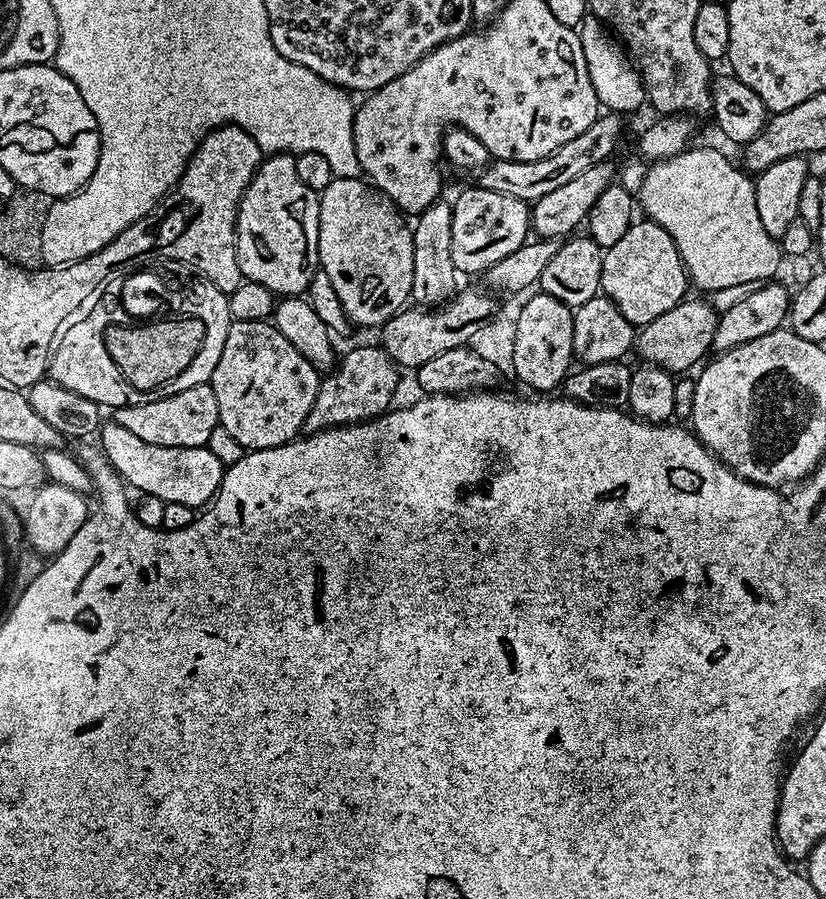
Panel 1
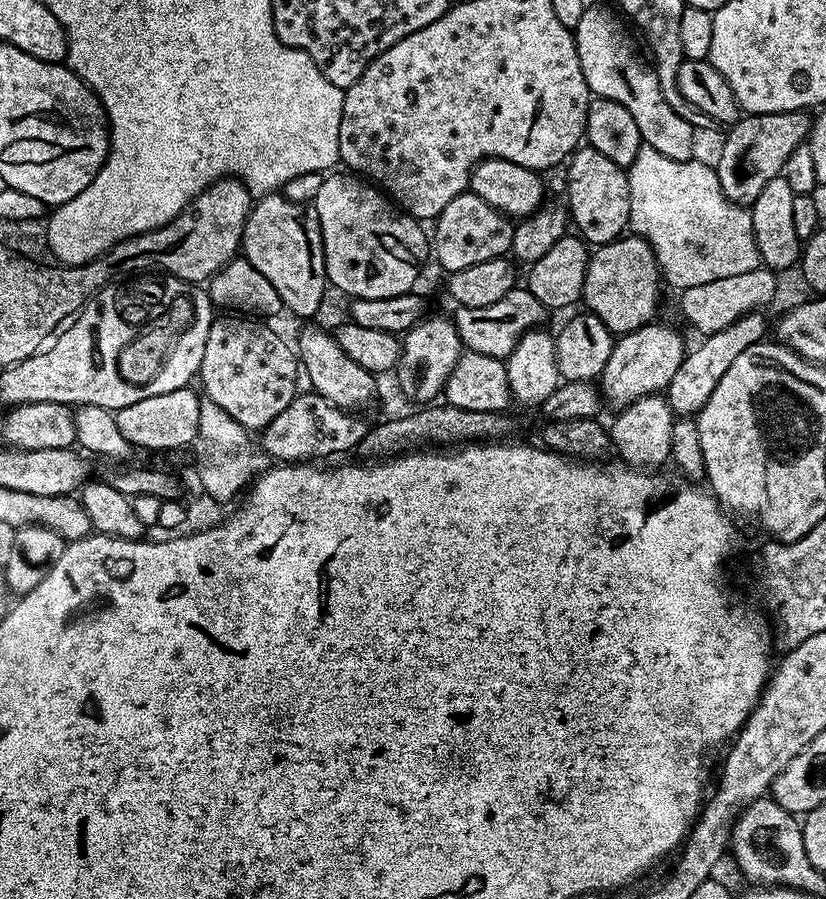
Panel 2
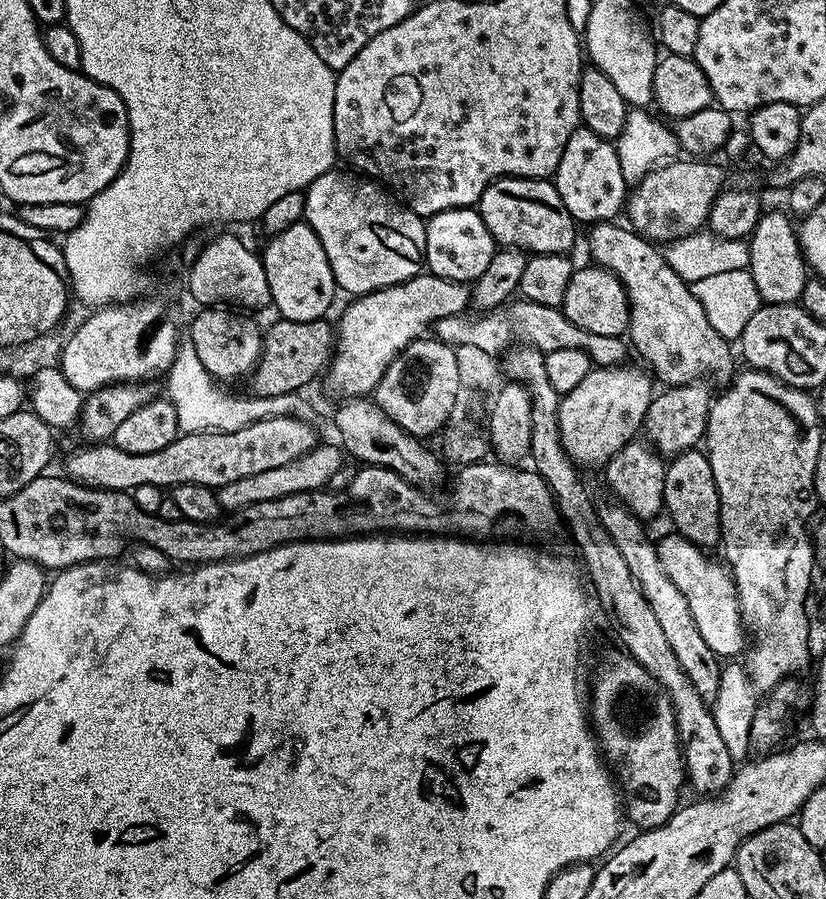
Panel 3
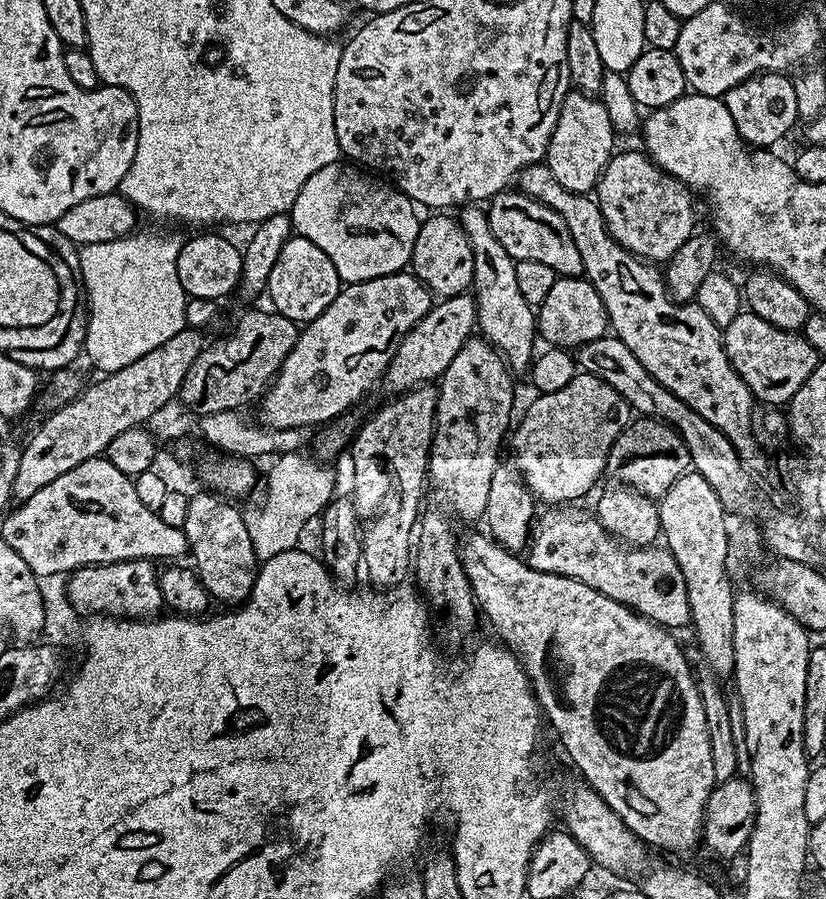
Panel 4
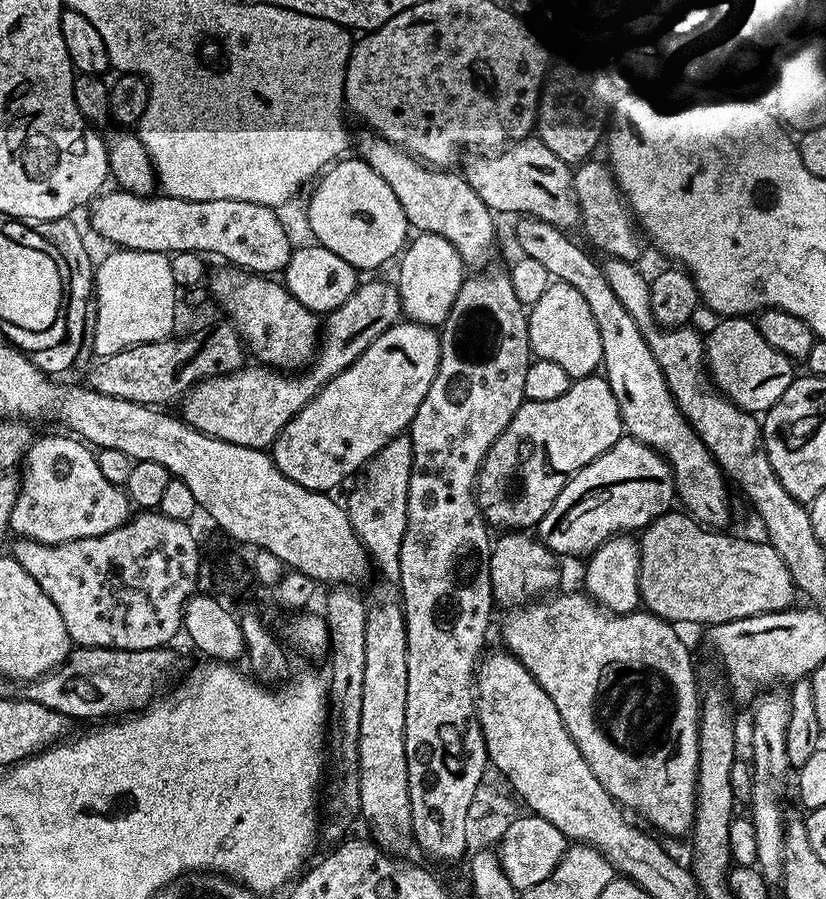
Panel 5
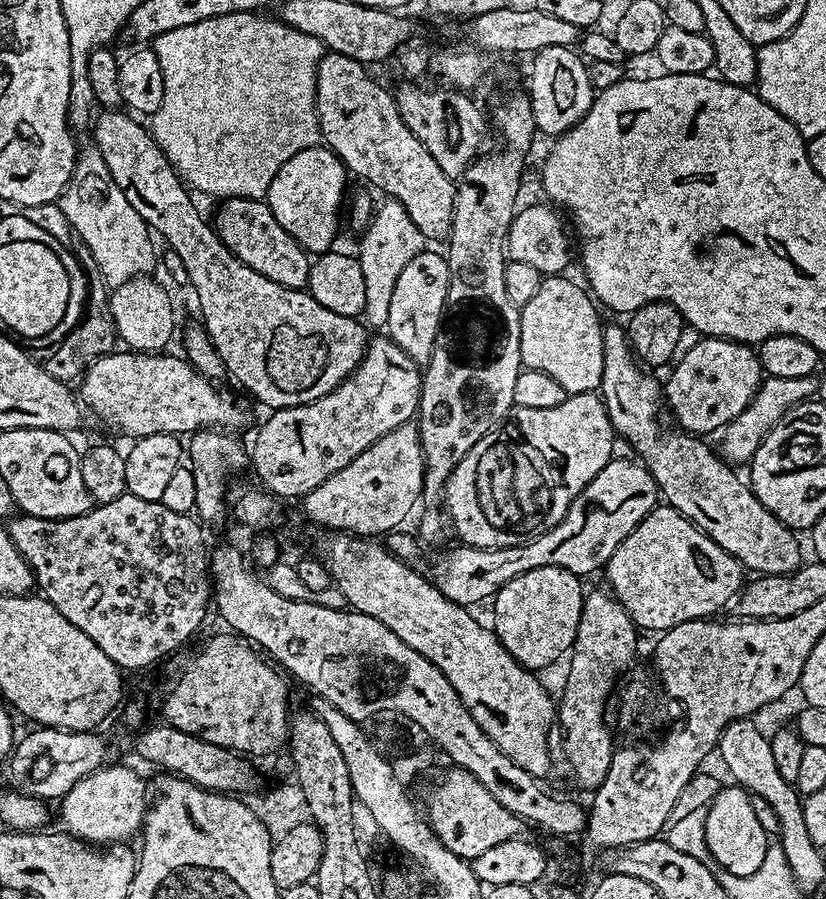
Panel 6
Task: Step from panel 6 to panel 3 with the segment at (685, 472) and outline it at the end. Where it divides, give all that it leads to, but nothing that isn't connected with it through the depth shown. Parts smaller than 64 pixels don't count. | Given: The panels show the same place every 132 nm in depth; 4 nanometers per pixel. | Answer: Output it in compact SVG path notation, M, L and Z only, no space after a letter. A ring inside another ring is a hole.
M504 176L495 180L486 186L478 211L497 245L506 248L519 248L528 254L568 254L576 242L577 221L566 210L555 183L548 178Z

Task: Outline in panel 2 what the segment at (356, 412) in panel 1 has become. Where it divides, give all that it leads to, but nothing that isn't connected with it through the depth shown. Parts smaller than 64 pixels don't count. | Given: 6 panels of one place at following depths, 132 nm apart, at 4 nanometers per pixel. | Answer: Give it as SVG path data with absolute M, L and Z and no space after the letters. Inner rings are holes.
M311 390L301 391L262 430L263 451L276 462L316 462L319 456L336 456L339 452L351 453L367 434L369 425L355 420L351 411L335 408L326 398Z

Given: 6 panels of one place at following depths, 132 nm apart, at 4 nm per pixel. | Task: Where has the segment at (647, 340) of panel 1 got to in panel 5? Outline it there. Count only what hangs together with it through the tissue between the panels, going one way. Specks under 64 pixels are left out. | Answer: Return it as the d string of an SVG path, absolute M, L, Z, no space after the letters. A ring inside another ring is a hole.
M600 374L573 379L570 390L566 390L562 398L553 398L550 402L525 400L514 414L514 418L510 418L506 430L502 430L500 437L490 446L480 467L480 473L476 476L476 501L480 513L493 529L535 529L546 510L554 506L568 478L582 470L582 466L594 462L594 458L613 448L625 432L618 402L605 377Z

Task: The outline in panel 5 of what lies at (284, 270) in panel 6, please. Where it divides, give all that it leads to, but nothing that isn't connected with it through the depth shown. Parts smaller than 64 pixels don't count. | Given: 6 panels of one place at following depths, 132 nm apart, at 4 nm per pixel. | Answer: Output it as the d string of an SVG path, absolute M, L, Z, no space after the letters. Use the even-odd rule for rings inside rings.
M123 190L111 191L91 201L88 224L117 249L165 254L213 252L224 259L221 261L253 274L283 273L292 257L294 243L280 221L281 213L258 206L258 202L238 202L234 198L187 200L163 194L139 196Z

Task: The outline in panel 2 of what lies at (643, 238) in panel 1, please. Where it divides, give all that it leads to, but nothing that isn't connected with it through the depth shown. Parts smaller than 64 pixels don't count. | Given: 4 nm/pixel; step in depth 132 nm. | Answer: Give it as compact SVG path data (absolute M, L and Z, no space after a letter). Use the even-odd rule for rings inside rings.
M625 234L618 240L599 245L588 257L582 304L614 334L633 332L649 323L656 312L656 291L662 285L662 273L647 240Z

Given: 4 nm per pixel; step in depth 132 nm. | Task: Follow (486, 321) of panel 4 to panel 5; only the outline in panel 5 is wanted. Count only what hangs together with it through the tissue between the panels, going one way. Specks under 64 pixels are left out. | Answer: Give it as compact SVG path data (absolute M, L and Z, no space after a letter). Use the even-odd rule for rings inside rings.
M364 134L360 140L359 159L366 161L374 174L382 174L386 186L394 190L409 225L417 233L429 232L446 238L458 250L465 269L480 270L489 263L492 243L496 240L496 224L492 209L474 194L474 190L465 182L463 175L452 170L433 168L414 156L409 156L391 144L386 138L375 134Z

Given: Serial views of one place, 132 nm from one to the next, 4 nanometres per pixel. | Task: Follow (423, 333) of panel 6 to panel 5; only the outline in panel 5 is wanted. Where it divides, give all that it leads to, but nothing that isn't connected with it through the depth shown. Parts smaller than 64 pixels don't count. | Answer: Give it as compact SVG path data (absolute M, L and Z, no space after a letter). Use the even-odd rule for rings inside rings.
M422 232L413 235L398 257L400 273L394 277L394 283L400 292L400 311L411 323L424 324L427 328L439 329L444 319L450 314L450 306L454 306L454 298L458 298L458 290L462 290L462 282L466 278L466 269L458 250L446 238L438 234Z

